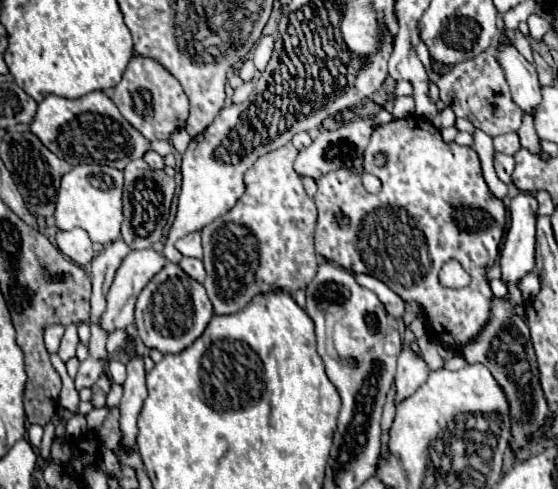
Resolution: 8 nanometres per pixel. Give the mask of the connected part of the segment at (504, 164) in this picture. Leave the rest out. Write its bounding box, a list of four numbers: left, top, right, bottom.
[495,153,515,183]

